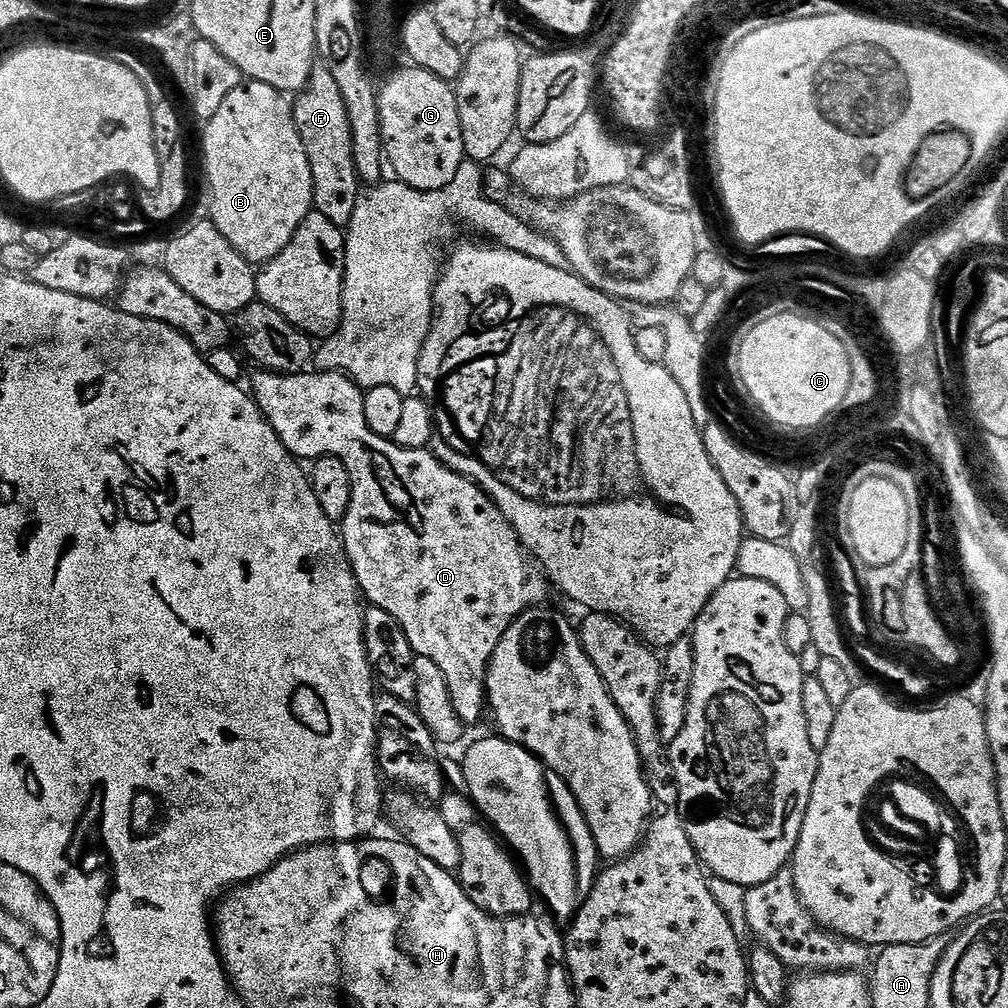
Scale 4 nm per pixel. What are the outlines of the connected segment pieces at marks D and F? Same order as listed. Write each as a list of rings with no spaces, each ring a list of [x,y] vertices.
[[[271,370],[256,371],[260,372],[256,372],[252,376],[250,395],[270,422],[270,426],[274,426],[278,438],[282,438],[288,453],[301,462],[315,462],[324,456],[333,456],[342,462],[342,466],[346,466],[346,470],[350,470],[352,497],[350,498],[350,510],[342,521],[342,539],[348,561],[352,563],[356,580],[360,584],[363,599],[373,608],[386,610],[386,614],[390,614],[390,618],[394,618],[394,622],[398,622],[398,626],[402,626],[402,630],[416,655],[430,658],[430,662],[434,662],[434,666],[438,666],[438,670],[442,670],[442,678],[446,678],[446,686],[450,690],[450,702],[454,702],[454,714],[458,714],[458,718],[462,718],[465,726],[478,723],[483,716],[485,719],[488,691],[484,683],[488,677],[490,658],[494,654],[494,650],[498,650],[498,642],[502,642],[502,634],[506,634],[509,626],[523,612],[543,605],[547,601],[544,599],[548,596],[548,588],[550,589],[549,581],[545,579],[541,569],[534,563],[533,557],[521,544],[518,534],[512,528],[512,523],[505,518],[499,506],[476,483],[447,468],[436,457],[435,452],[428,448],[399,448],[389,437],[374,434],[374,430],[370,430],[370,426],[366,426],[364,392],[359,384],[349,380],[344,373],[321,372],[319,370],[305,370],[295,374]]]
[[[322,62],[313,65],[308,87],[297,95],[293,103],[293,114],[299,137],[306,146],[306,158],[310,158],[315,211],[326,214],[334,226],[347,229],[350,218],[354,218],[354,206],[362,191],[362,181],[355,168],[352,127],[345,100],[338,89],[338,82]]]

